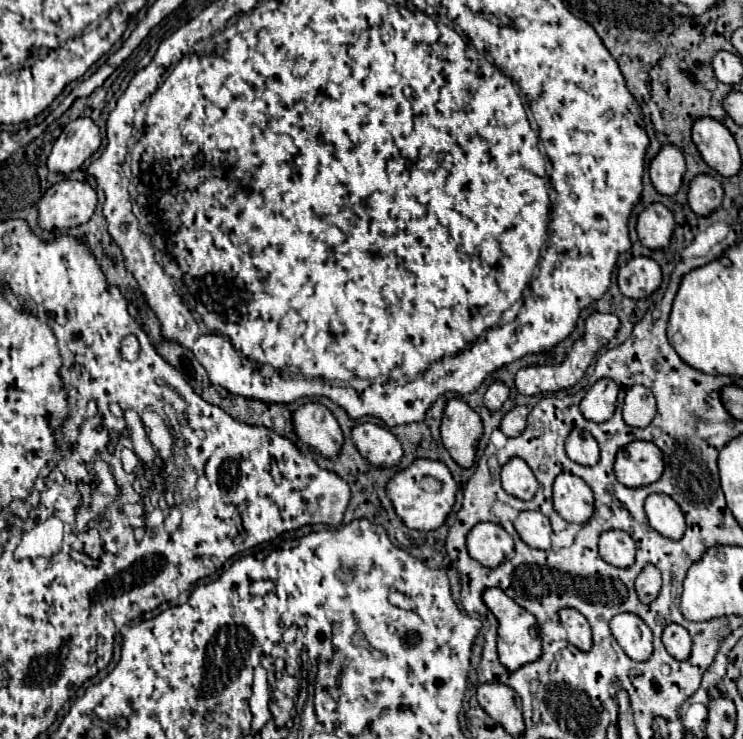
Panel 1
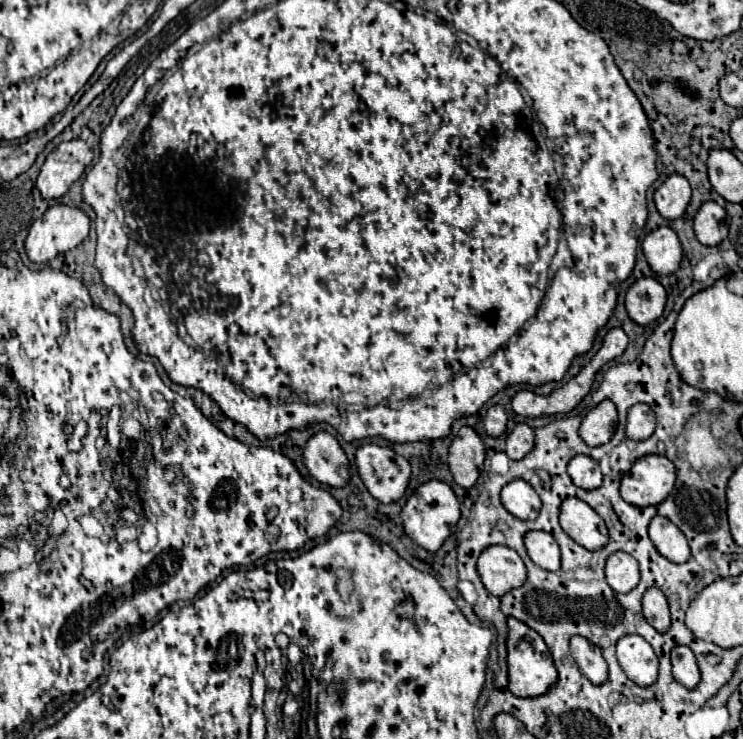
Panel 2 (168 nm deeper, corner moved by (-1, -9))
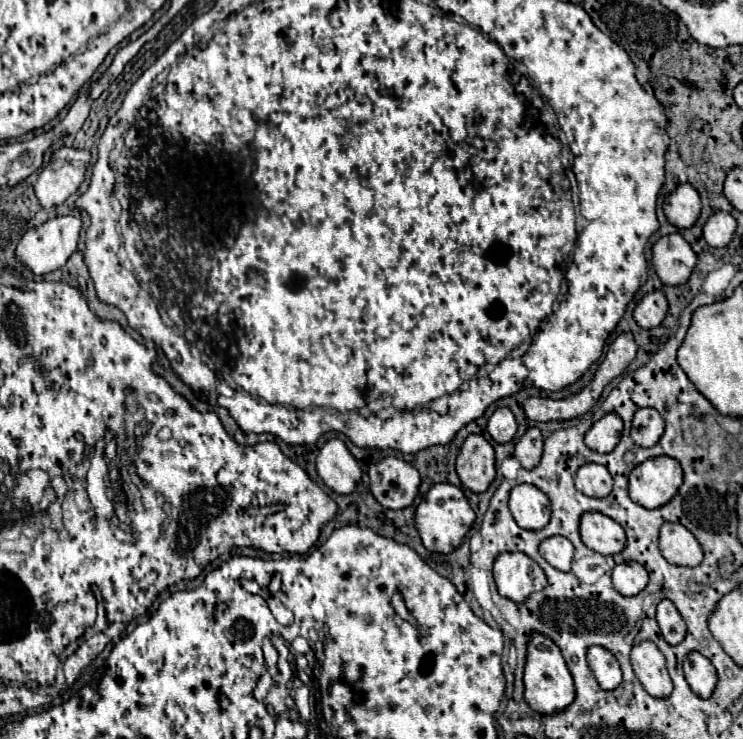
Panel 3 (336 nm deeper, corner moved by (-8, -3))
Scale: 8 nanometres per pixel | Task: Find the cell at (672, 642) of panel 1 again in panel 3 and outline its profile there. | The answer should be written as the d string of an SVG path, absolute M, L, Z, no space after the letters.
M688 653L684 659L684 675L690 689L704 699L712 695L718 681L714 665L700 653Z

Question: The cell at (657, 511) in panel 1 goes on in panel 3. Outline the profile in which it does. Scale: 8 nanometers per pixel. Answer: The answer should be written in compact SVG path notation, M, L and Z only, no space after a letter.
M680 523L660 527L660 551L668 563L694 567L702 561L702 547L696 537Z

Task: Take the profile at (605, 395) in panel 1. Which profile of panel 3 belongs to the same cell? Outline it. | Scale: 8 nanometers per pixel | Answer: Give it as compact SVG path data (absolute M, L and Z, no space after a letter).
M610 411L588 429L584 443L598 453L608 453L616 447L620 433L622 433L622 419L618 413Z

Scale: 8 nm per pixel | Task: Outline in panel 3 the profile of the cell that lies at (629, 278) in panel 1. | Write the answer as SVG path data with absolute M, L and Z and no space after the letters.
M660 289L644 295L644 299L634 309L634 319L642 329L658 327L668 311L668 301Z

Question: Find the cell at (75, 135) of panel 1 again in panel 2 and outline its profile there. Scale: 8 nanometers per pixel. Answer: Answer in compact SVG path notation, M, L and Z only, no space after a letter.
M81 139L57 145L47 155L35 183L43 199L61 199L69 191L69 187L83 175L91 159L93 151Z

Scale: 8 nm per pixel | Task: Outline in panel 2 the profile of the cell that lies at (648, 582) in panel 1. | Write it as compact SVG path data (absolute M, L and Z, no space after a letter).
M651 587L645 595L643 595L643 613L645 619L649 621L651 627L655 627L655 631L665 633L671 625L671 617L669 617L669 603L665 599L665 595Z

